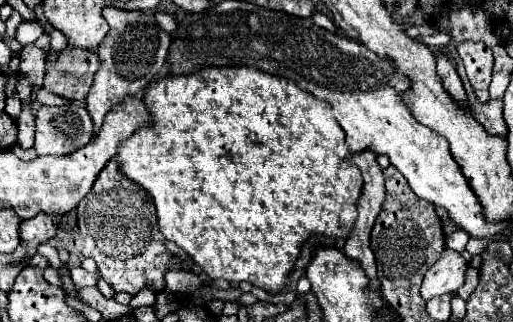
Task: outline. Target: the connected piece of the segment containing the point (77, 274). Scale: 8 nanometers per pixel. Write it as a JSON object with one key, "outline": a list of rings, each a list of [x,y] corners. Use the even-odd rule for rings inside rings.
{"outline":[[[82,267],[70,269],[70,275],[72,275],[72,281],[74,281],[76,287],[92,287],[92,285],[98,283],[98,275],[96,273],[88,273]]]}

